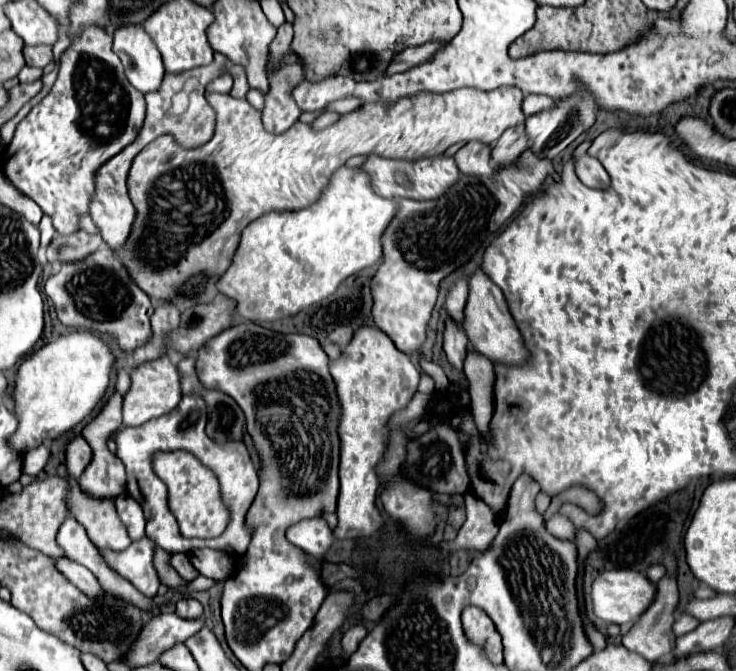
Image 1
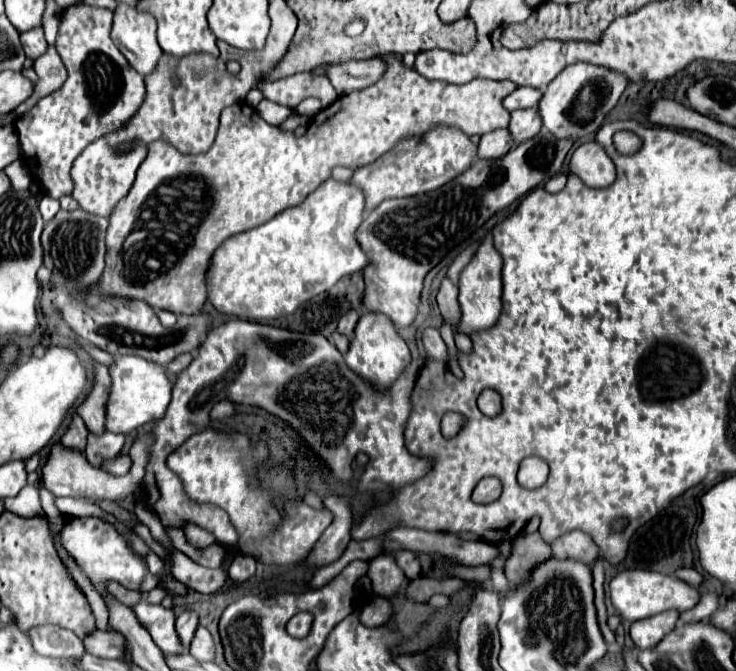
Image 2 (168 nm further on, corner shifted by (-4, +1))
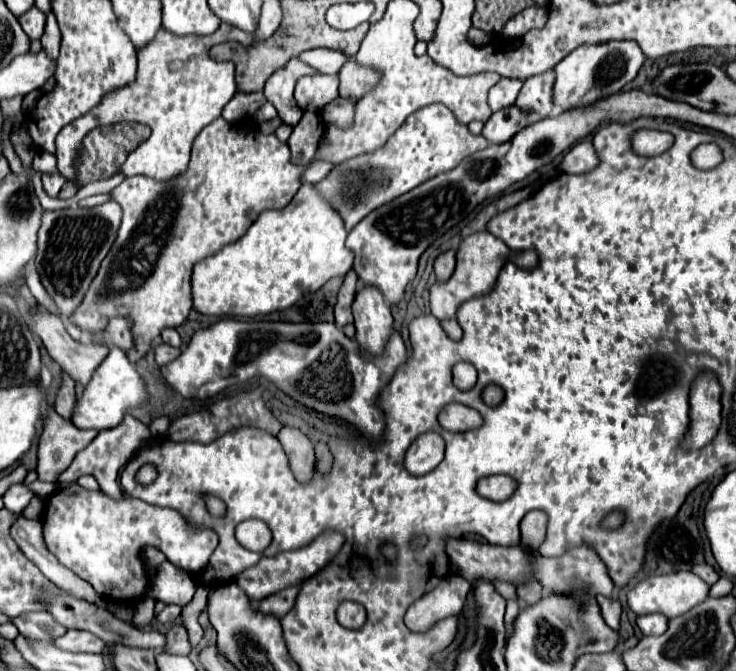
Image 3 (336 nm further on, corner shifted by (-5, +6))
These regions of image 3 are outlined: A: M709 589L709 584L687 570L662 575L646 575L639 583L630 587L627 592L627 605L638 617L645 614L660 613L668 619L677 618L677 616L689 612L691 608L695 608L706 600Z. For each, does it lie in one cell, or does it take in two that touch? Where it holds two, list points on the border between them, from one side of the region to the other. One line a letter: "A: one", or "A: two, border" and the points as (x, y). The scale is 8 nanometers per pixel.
A: one

